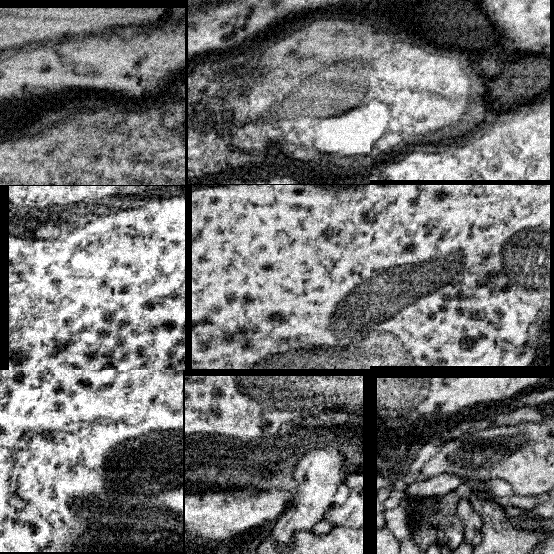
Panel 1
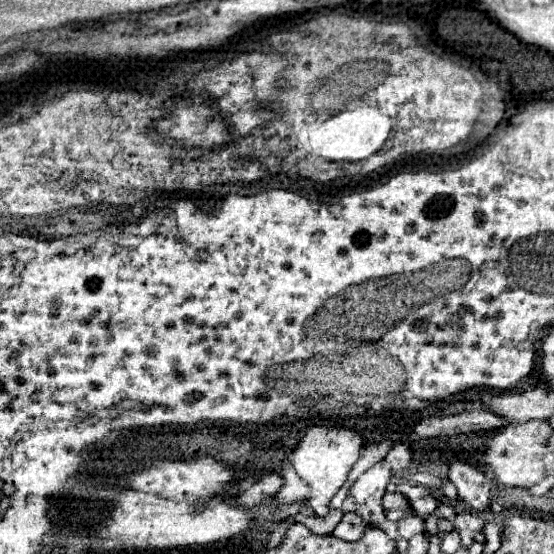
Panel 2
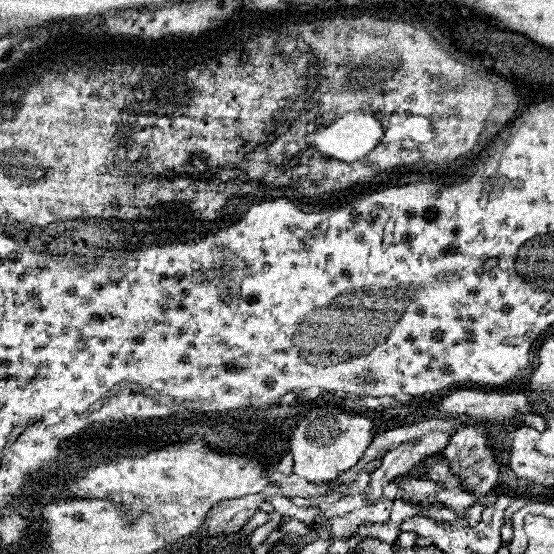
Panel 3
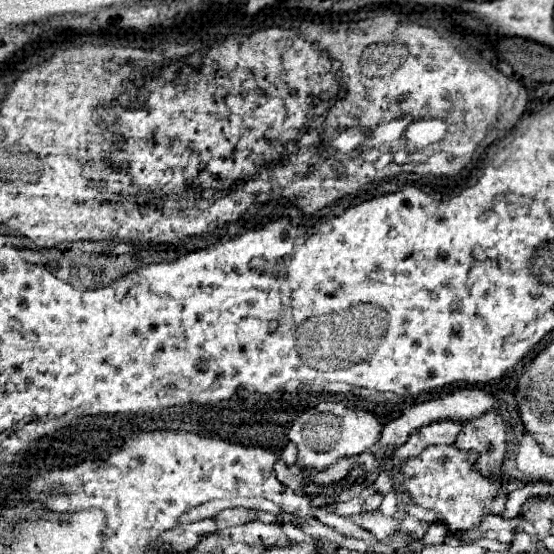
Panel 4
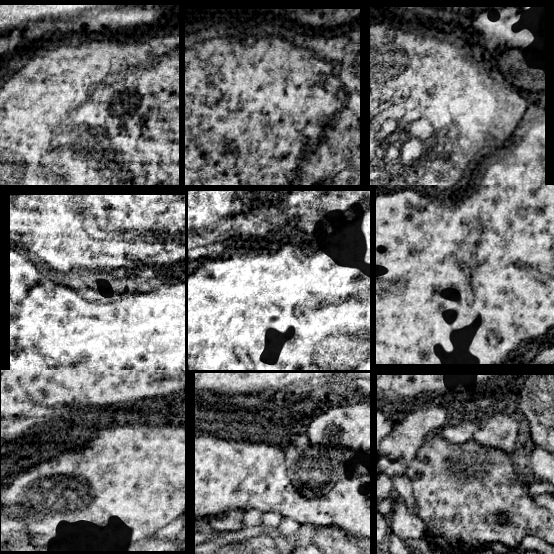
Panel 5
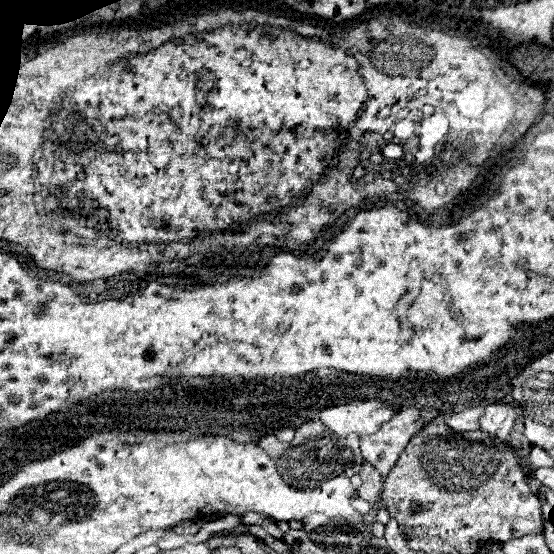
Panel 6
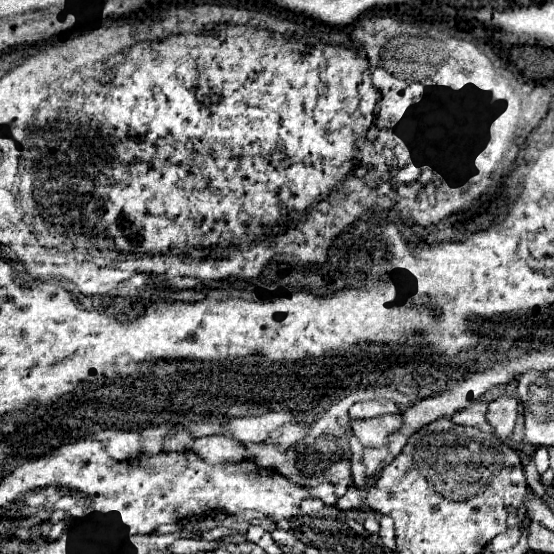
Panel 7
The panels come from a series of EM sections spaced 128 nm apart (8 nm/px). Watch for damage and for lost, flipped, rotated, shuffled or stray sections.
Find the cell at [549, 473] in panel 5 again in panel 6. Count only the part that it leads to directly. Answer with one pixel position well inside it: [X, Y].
[539, 459]

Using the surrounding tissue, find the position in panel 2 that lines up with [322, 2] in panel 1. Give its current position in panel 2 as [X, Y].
[319, 3]

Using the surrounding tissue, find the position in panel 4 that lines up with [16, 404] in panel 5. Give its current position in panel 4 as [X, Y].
[15, 408]

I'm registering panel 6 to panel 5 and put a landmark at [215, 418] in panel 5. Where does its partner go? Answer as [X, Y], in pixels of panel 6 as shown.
[205, 415]

